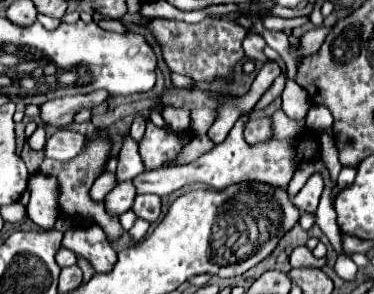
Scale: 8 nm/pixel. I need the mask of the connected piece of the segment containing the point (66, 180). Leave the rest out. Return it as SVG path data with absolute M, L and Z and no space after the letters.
M92 135L92 139L88 141L88 147L86 147L78 157L74 157L72 161L66 161L66 163L60 163L60 161L54 161L54 159L44 159L44 163L40 165L40 171L42 171L42 173L52 173L54 177L58 177L58 181L60 181L60 209L62 209L64 213L68 213L68 215L72 215L72 217L74 217L74 215L78 215L78 217L90 215L90 217L104 229L106 237L108 237L110 241L114 241L114 239L118 239L118 237L124 233L122 227L120 227L120 223L118 223L118 217L106 215L104 203L102 203L102 201L100 201L100 203L94 203L94 201L90 199L90 195L88 195L88 191L90 191L94 179L100 175L100 171L102 171L106 159L108 159L108 151L110 151L108 139L106 139L104 135Z

